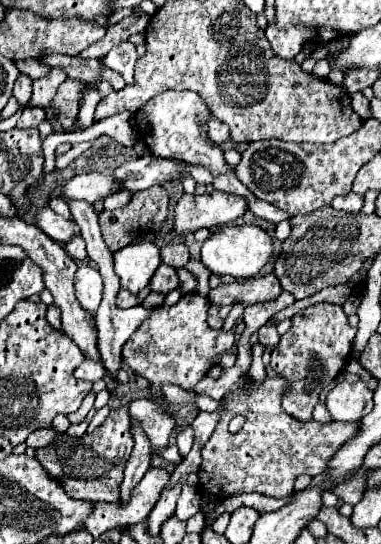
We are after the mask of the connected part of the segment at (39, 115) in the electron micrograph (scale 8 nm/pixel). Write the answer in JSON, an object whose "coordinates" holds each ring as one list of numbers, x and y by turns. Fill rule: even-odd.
{"coordinates":[[26,106,22,110,22,116,18,118,18,128,36,128,42,120,44,120,44,110,42,108,34,108,34,106]]}

